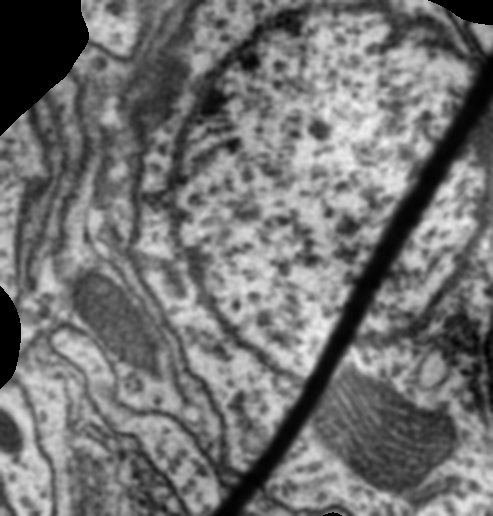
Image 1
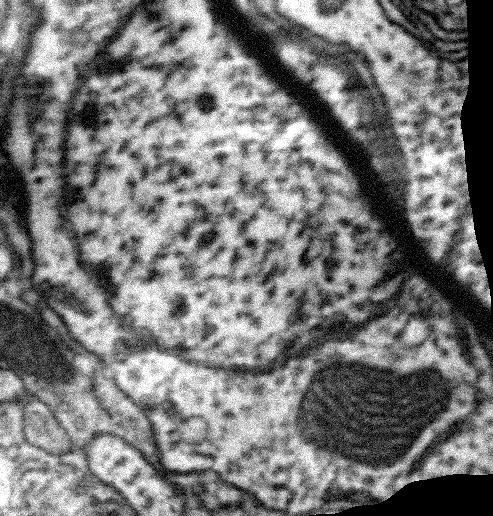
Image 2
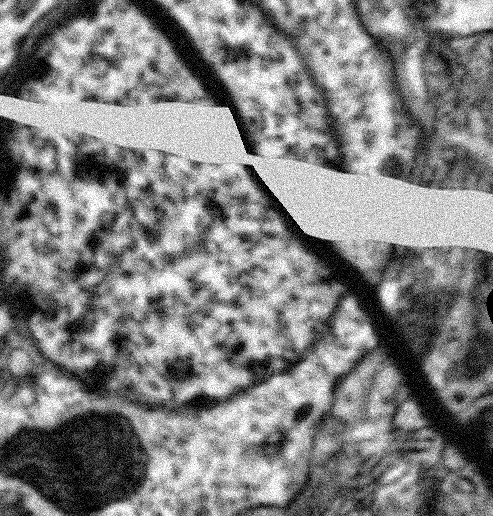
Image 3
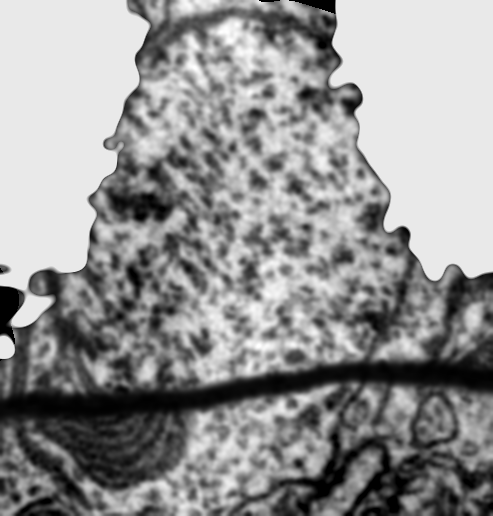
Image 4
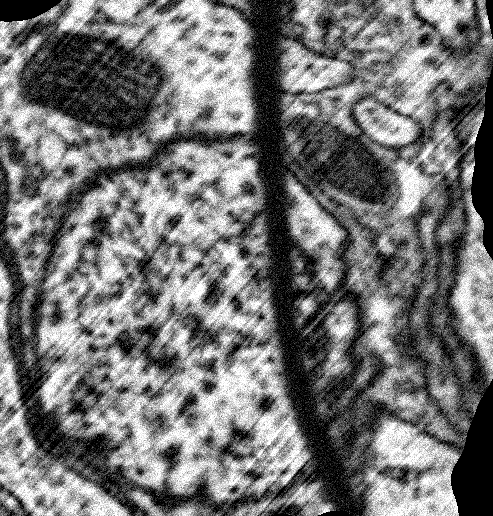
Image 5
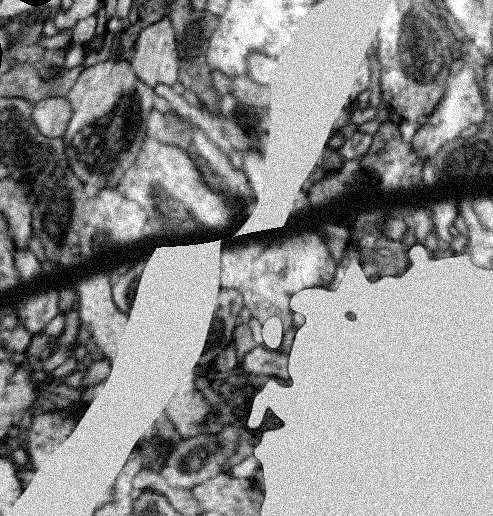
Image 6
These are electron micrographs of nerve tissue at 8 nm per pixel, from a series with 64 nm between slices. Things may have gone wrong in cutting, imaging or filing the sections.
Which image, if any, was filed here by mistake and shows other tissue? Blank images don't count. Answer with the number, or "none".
6

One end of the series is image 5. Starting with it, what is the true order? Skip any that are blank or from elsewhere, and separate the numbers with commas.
5, 1, 2, 4, 3

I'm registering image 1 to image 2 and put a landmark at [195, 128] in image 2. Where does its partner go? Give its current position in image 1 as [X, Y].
[303, 151]

